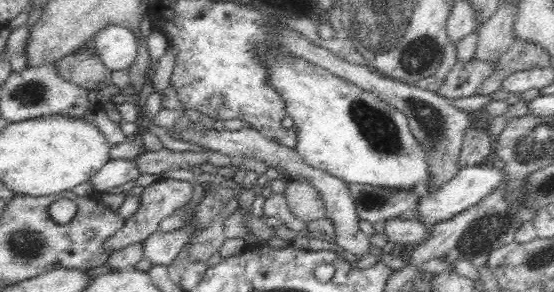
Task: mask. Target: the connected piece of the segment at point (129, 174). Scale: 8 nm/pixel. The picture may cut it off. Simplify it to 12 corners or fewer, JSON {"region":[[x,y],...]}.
{"region":[[133,160],[105,163],[89,181],[95,193],[109,192],[139,176]]}

